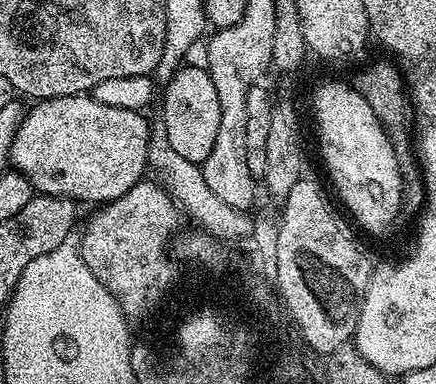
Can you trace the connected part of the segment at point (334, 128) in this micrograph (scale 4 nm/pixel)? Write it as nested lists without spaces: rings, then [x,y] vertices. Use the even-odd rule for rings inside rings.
[[[349,81],[322,82],[314,90],[314,126],[318,129],[318,146],[322,149],[322,162],[326,165],[331,180],[334,181],[334,190],[339,198],[337,201],[344,210],[346,205],[345,213],[370,234],[388,233],[390,225],[397,220],[398,213],[401,215],[404,210],[402,181],[400,168],[396,164],[396,152],[392,152],[388,136],[376,112],[372,112],[372,104],[368,104],[368,100],[364,100],[364,96],[360,96],[360,92]]]

